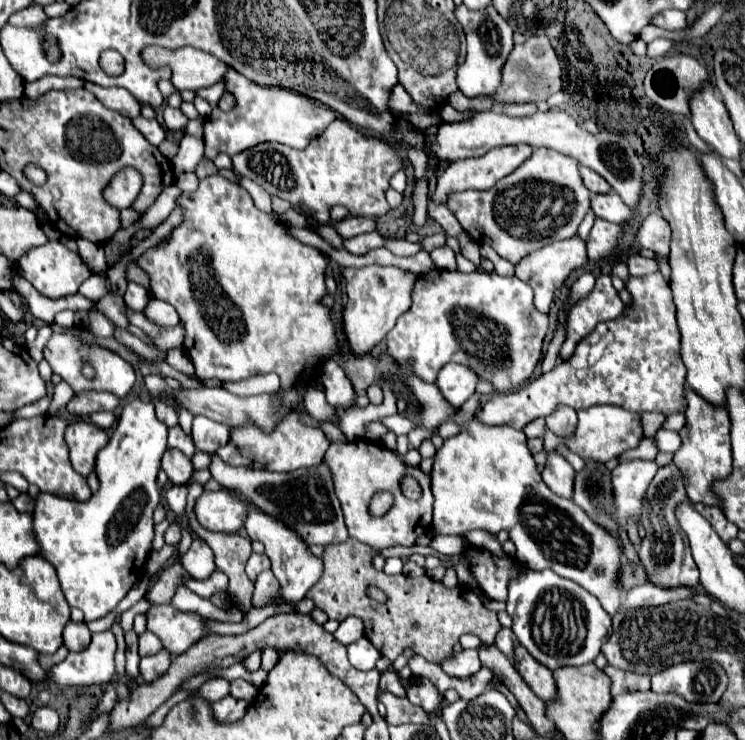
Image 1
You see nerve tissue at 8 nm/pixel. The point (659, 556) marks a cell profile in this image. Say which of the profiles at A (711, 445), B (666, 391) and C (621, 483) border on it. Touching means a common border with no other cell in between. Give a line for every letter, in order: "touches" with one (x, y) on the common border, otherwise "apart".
A: touches (683, 477)
B: apart
C: touches (646, 490)

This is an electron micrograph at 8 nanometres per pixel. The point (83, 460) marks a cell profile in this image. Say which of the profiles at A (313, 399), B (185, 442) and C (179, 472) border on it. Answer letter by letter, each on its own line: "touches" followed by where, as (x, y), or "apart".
A: apart
B: apart
C: apart

